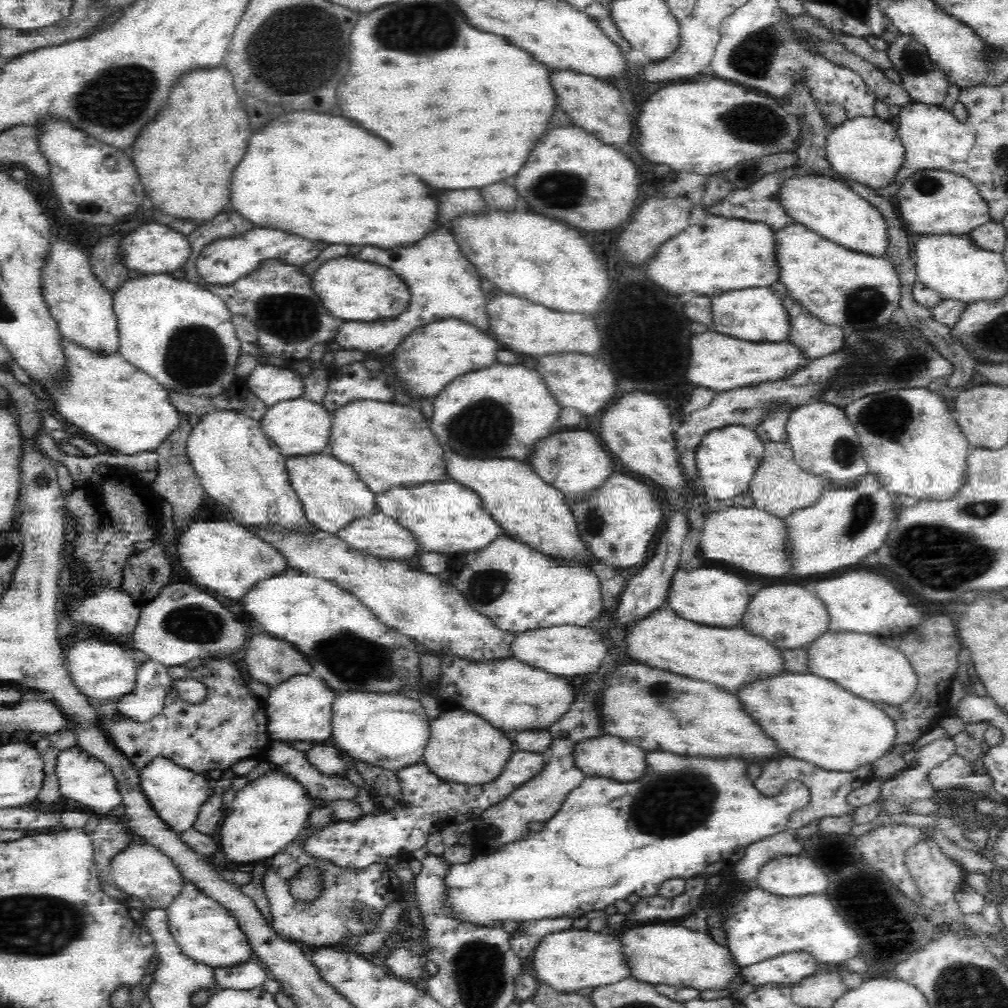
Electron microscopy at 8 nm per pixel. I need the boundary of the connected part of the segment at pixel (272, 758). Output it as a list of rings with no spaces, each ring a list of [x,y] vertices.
[[[272,743],[265,754],[268,762],[277,766],[289,780],[296,782],[308,794],[323,801],[353,800],[358,790],[340,773],[322,773],[312,764],[307,752],[284,743]]]

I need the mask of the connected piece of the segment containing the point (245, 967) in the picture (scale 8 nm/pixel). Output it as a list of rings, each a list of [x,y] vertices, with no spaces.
[[[250,952],[250,956],[238,964],[214,968],[216,980],[222,988],[250,990],[263,986],[267,980],[266,972],[258,962],[258,956]]]

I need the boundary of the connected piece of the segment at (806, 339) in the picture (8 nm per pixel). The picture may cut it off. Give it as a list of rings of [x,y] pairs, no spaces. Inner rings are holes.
[[[780,282],[773,283],[770,288],[782,300],[790,320],[784,342],[794,346],[804,358],[813,359],[822,358],[842,348],[844,334],[840,327],[824,324],[823,320],[793,300]]]

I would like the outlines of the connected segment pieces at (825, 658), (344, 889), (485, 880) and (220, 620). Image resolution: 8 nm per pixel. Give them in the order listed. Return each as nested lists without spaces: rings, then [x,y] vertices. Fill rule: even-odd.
[[[828,629],[816,636],[805,648],[806,667],[810,673],[832,681],[845,691],[875,704],[900,704],[912,694],[916,686],[916,675],[906,657],[872,634],[834,632]]]
[[[296,841],[289,842],[273,856],[262,884],[271,914],[270,928],[276,933],[276,937],[283,941],[304,942],[317,947],[334,947],[334,944],[340,944],[347,937],[364,935],[362,927],[354,919],[348,919],[348,913],[342,909],[344,904],[350,901],[365,902],[371,912],[382,912],[389,902],[404,899],[401,882],[386,863],[371,864],[359,871],[343,869],[304,855]],[[304,869],[310,869],[321,884],[319,894],[312,901],[302,901],[292,895],[292,884]]]
[[[646,752],[646,770],[644,770],[644,778],[639,780],[616,782],[616,780],[601,777],[586,777],[580,784],[579,788],[572,790],[560,804],[559,810],[544,824],[544,828],[540,832],[528,832],[512,842],[506,844],[498,844],[492,850],[479,852],[472,860],[465,861],[464,864],[452,864],[446,870],[444,876],[444,899],[438,904],[438,911],[446,917],[450,917],[460,925],[468,925],[472,929],[503,929],[502,926],[506,922],[514,922],[514,924],[527,925],[544,919],[556,919],[562,916],[570,916],[570,918],[578,918],[592,912],[592,910],[604,910],[606,906],[612,906],[618,900],[626,900],[630,894],[638,894],[638,896],[652,896],[656,894],[656,888],[670,878],[688,878],[694,876],[704,877],[705,879],[721,871],[728,858],[736,854],[736,850],[732,848],[740,848],[740,846],[749,847],[751,844],[764,837],[768,837],[787,829],[788,816],[792,812],[801,810],[811,803],[812,792],[804,783],[799,780],[790,780],[784,788],[782,788],[778,796],[766,797],[760,794],[756,786],[752,784],[752,780],[748,778],[748,758],[708,758],[708,756],[682,756],[682,754],[674,754],[674,752]]]
[[[169,582],[152,600],[142,603],[131,632],[134,648],[165,667],[185,664],[194,657],[231,656],[240,650],[247,638],[242,624],[232,620],[232,614],[224,610],[214,596],[202,590],[196,584]]]

